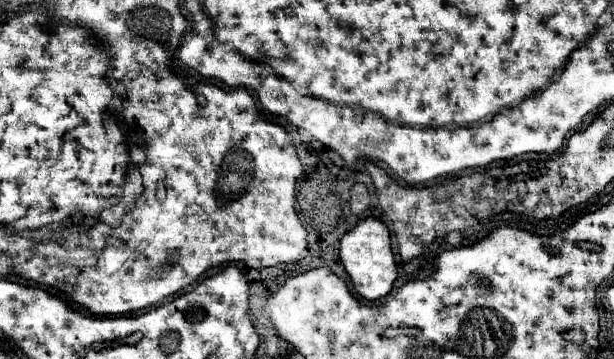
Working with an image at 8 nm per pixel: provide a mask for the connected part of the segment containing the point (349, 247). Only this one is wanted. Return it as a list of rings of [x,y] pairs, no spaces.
[[[368,216],[344,234],[344,238],[340,240],[340,258],[348,276],[354,282],[356,292],[366,300],[378,300],[392,290],[398,270],[396,270],[396,262],[390,246],[390,232],[386,224],[380,222],[378,218]]]

